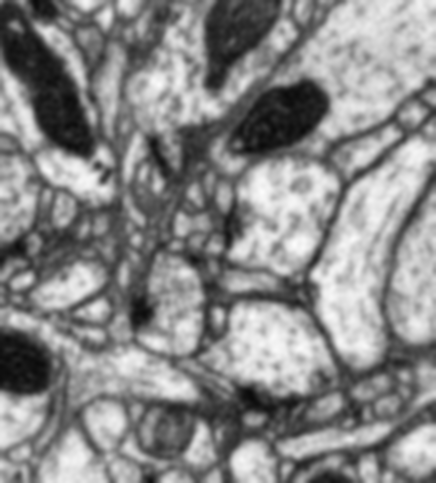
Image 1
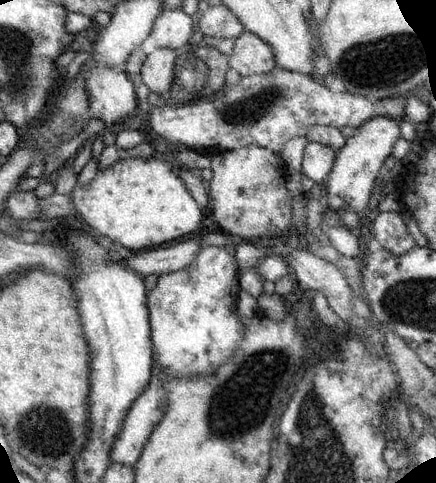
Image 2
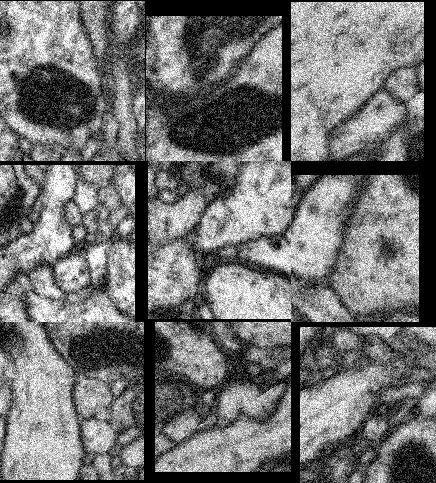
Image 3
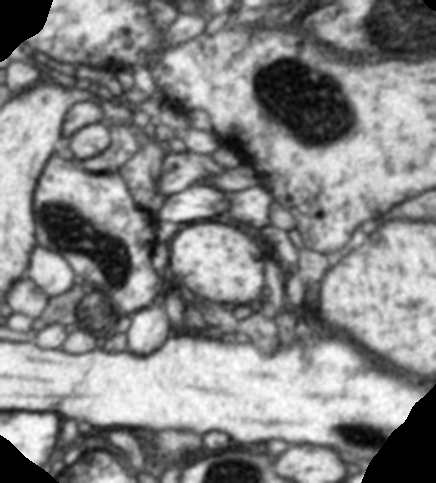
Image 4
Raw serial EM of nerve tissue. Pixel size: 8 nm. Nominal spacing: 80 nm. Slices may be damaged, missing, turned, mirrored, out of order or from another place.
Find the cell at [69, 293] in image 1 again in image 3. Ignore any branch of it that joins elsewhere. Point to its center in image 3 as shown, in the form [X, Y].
[51, 238]

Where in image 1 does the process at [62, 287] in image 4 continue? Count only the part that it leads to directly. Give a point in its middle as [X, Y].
[106, 422]

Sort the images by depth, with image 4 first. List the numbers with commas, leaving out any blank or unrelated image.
4, 3, 2, 1

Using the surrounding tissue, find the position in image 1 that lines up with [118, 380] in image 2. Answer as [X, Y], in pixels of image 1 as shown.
[375, 199]

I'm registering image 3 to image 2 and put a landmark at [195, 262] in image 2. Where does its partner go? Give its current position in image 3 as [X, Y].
[240, 238]

